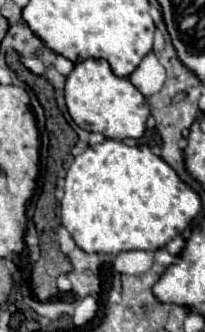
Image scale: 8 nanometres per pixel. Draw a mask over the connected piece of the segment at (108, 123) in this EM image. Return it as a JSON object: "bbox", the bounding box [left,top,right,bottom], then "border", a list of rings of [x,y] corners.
{"bbox":[64,58,150,140],"border":[[[88,58],[76,64],[70,76],[66,78],[64,94],[72,120],[86,132],[100,132],[106,138],[124,140],[140,138],[146,130],[146,120],[150,116],[148,100],[128,78],[116,76],[106,60]]]}

